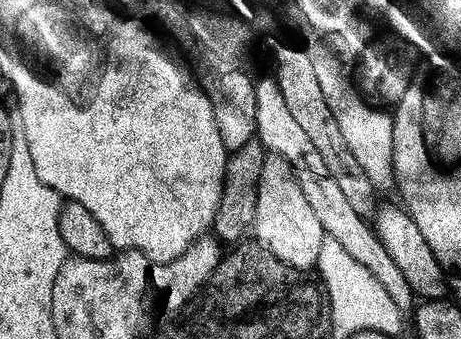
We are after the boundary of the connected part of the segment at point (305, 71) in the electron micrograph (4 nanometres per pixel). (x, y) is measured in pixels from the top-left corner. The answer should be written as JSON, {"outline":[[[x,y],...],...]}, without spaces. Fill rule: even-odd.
{"outline":[[[279,43],[273,49],[273,61],[278,66],[273,71],[273,76],[283,93],[287,111],[291,111],[295,123],[299,123],[299,127],[305,132],[307,139],[311,139],[311,143],[314,145],[315,151],[319,151],[323,163],[327,163],[327,171],[331,171],[331,179],[335,179],[335,183],[339,183],[339,188],[343,190],[343,195],[347,195],[351,207],[355,207],[355,211],[362,215],[372,214],[375,209],[375,204],[373,205],[375,190],[371,179],[367,179],[367,175],[363,175],[363,167],[359,167],[355,155],[351,155],[351,150],[347,148],[347,143],[337,126],[337,120],[332,117],[331,110],[323,99],[323,92],[319,88],[318,80],[315,79],[314,67],[310,62],[309,55],[303,47],[297,47]]]}

